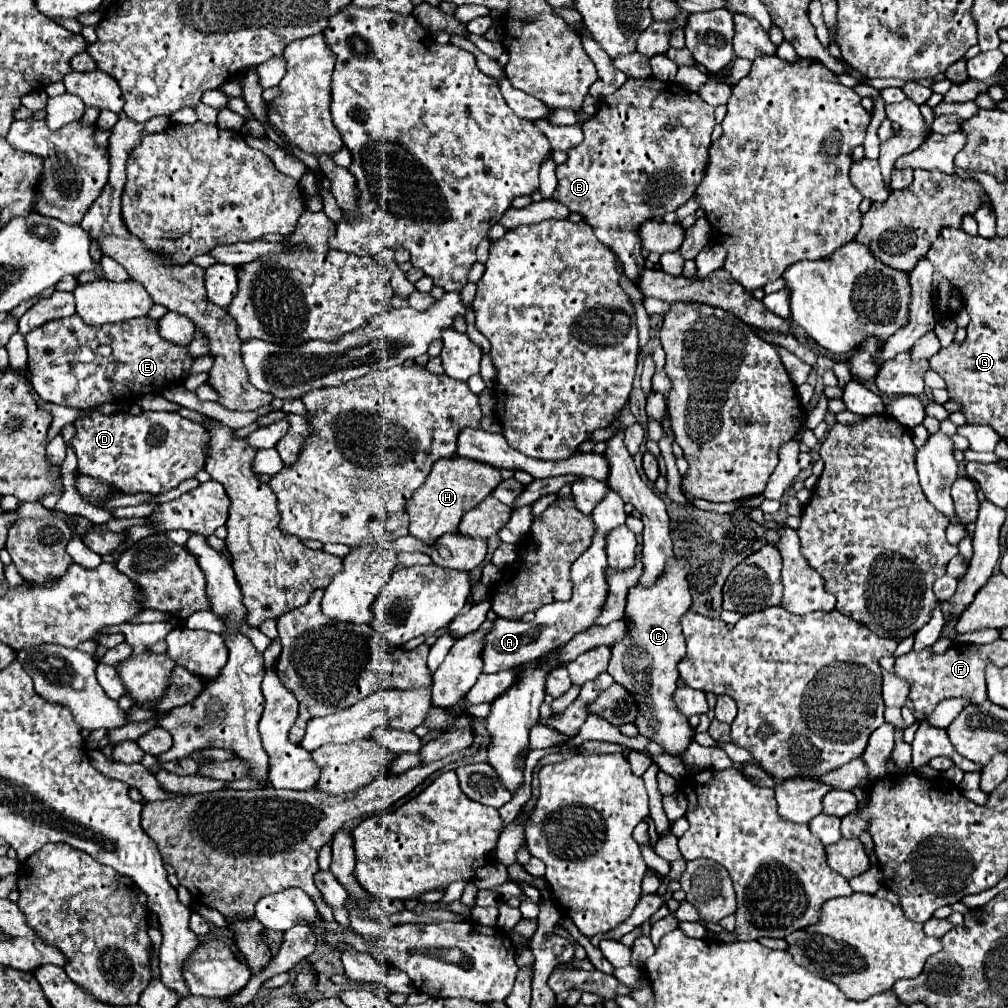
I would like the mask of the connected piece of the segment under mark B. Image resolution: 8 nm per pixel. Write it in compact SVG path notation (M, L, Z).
M630 77L616 93L598 101L596 115L582 125L584 141L568 151L566 163L556 167L558 187L552 199L564 203L570 211L584 215L584 221L592 225L596 237L622 261L624 273L634 285L638 285L640 273L646 265L638 231L642 223L676 211L694 195L706 173L714 125L714 107L710 107L698 93L692 93L676 83L658 81L654 77Z

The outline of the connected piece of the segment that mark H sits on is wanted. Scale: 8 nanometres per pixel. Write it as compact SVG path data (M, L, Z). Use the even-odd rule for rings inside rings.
M452 455L434 463L426 483L414 493L406 511L410 515L410 535L432 545L440 535L448 531L458 531L458 523L464 511L470 511L480 503L486 495L490 495L498 483L502 481L500 469L490 467L486 463L466 459L460 455Z

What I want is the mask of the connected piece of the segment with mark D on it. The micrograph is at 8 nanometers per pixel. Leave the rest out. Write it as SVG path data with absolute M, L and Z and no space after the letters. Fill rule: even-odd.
M96 409L88 411L86 415L72 421L76 427L76 435L70 441L70 447L74 449L78 457L78 475L88 475L94 479L102 479L110 487L114 487L118 493L164 493L174 489L182 479L194 477L200 469L204 469L206 463L206 443L208 433L204 425L194 423L190 419L180 417L178 413L150 413L144 411L140 415L130 413L112 413L104 415Z

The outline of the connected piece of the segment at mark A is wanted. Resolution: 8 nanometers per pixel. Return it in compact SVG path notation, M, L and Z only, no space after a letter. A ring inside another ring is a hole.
M608 491L600 503L594 507L592 511L594 517L594 525L596 525L596 535L592 541L592 547L574 563L572 569L572 583L574 583L574 593L572 599L562 603L550 603L544 605L536 611L536 619L530 623L522 623L522 621L506 621L506 619L496 619L492 629L486 633L484 637L484 647L482 647L482 673L498 673L504 669L516 669L520 665L526 665L530 661L540 659L542 655L546 655L548 651L556 649L558 645L566 643L572 639L572 635L576 635L578 631L584 631L586 627L590 627L594 623L594 619L598 617L598 611L602 609L602 603L606 601L606 531L612 531L614 527L622 525L626 521L626 513L624 513L624 501L616 491Z

